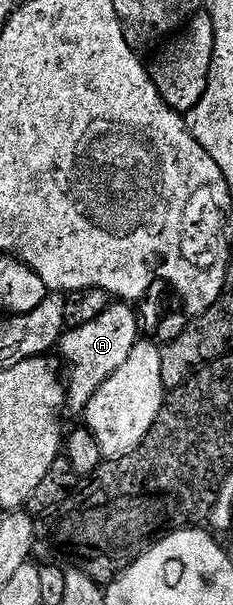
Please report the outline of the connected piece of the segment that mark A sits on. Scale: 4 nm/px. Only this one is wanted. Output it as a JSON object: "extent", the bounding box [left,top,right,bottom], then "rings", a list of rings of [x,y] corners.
{"extent":[60,302,142,411],"rings":[[[114,302],[88,324],[67,329],[60,338],[62,354],[71,362],[70,382],[65,383],[69,409],[85,411],[92,396],[128,360],[128,356],[139,345],[138,334],[142,329],[138,324],[137,311],[124,302]]]}

